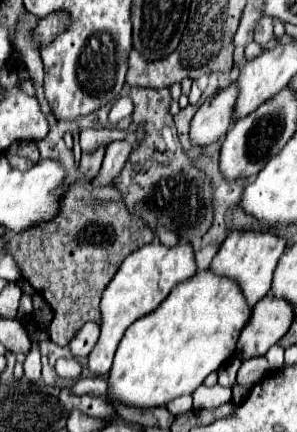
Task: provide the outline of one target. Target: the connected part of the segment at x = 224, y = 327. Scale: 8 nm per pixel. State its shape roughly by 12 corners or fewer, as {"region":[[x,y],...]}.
{"region":[[208,269],[124,333],[108,399],[194,393],[252,307]]}

